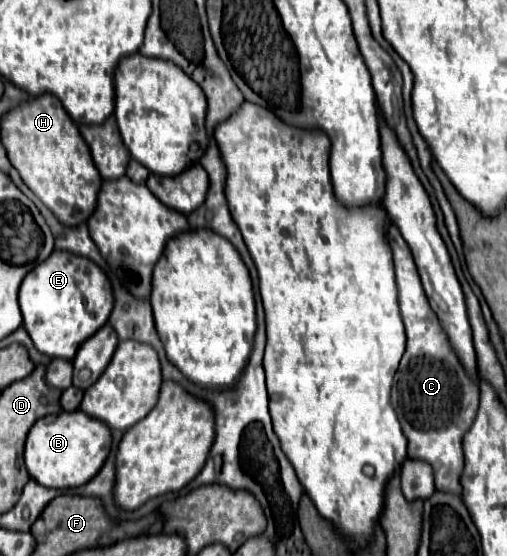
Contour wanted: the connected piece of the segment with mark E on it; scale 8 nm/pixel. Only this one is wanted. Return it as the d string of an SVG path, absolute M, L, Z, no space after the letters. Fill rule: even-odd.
M53 250L45 262L37 264L25 276L19 290L19 306L23 312L23 326L37 350L51 358L71 360L79 346L109 320L113 288L107 274L93 260L67 250Z

